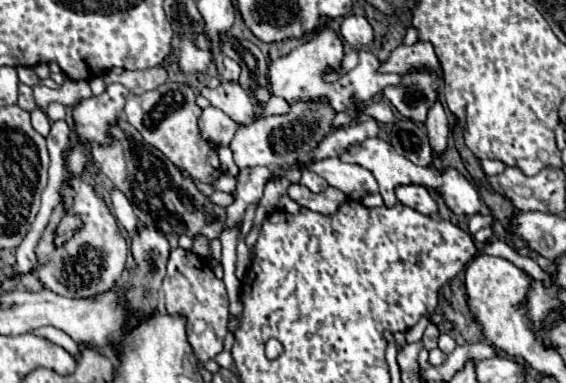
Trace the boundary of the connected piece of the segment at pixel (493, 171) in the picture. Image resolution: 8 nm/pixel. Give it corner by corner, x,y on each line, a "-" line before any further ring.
486,159
481,161
481,167
484,173
487,173
487,176
493,176
500,173
503,173
505,170
505,165
499,160

